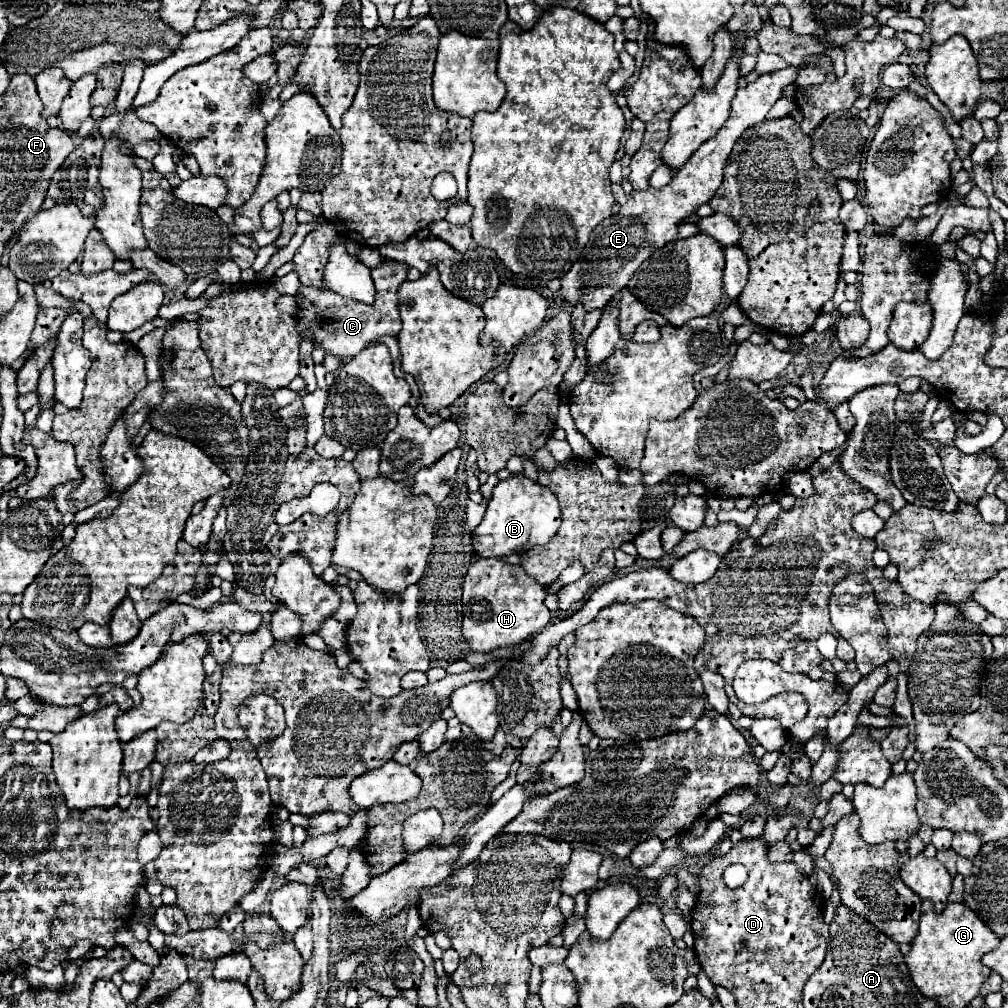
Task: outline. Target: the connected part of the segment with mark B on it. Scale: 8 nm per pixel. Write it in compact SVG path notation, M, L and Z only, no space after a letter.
M512 475L494 487L482 523L472 533L472 553L476 557L508 557L536 545L546 545L560 527L560 505L556 495L524 475Z

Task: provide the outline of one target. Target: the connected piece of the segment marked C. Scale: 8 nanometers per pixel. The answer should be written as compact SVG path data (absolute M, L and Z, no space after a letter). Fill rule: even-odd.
M386 261L380 267L372 269L372 279L376 285L376 303L374 305L364 305L356 303L352 299L344 299L332 291L316 291L316 287L300 287L296 293L296 303L298 303L298 329L304 337L314 339L314 343L322 343L326 353L338 355L342 359L352 359L358 355L370 341L376 341L382 335L396 337L402 323L400 323L400 313L398 313L398 287L404 283L408 277L408 265L406 263L396 263L396 261ZM322 329L330 329L330 335L324 335Z

